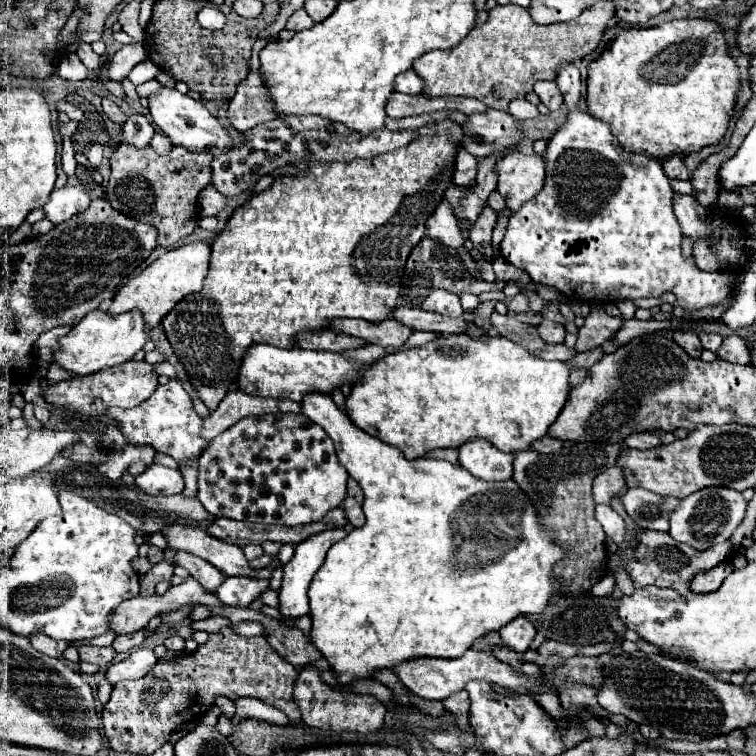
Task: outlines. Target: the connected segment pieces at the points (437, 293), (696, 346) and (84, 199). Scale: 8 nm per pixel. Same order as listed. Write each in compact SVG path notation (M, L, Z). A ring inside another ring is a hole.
M434 290L420 306L422 310L430 310L436 314L446 314L452 318L460 318L462 316L462 306L460 306L460 298L446 292L446 290Z
M680 330L680 332L674 332L672 338L686 350L688 356L694 356L694 358L700 358L702 354L702 344L700 344L700 338L696 332L688 332L688 330Z
M64 186L60 190L54 190L50 194L50 200L44 206L46 218L52 224L60 224L68 218L72 218L78 212L84 212L90 206L90 196L80 186Z

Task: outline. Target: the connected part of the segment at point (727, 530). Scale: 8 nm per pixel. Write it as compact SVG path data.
M702 488L680 500L678 508L670 514L668 534L696 550L706 550L714 544L726 542L732 536L744 518L746 506L748 502L742 498L742 494L732 488Z

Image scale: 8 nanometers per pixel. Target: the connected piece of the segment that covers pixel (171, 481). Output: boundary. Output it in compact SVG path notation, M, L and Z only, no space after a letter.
M150 464L142 474L134 478L136 486L146 494L180 494L184 488L184 480L180 470L166 468L160 464Z

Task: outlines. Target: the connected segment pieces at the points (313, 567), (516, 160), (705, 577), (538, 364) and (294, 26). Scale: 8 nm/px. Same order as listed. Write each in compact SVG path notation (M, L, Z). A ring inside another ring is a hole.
M332 528L332 530L326 530L326 532L320 532L318 536L310 536L306 538L304 542L296 544L296 554L294 558L284 566L284 578L282 578L282 588L280 588L280 614L282 614L282 624L284 626L294 626L294 620L308 614L308 584L312 582L312 576L316 574L316 570L322 566L324 558L326 558L326 552L330 550L332 544L336 544L338 540L342 540L346 536L346 530L344 528Z
M512 152L494 166L498 172L498 192L506 198L506 212L512 216L518 208L534 198L544 184L544 160L538 154Z
M724 560L722 564L718 564L718 568L712 568L710 572L700 572L698 576L694 576L692 584L690 584L690 590L692 592L712 592L712 590L718 590L722 580L732 572L732 560Z
M452 334L418 348L386 354L382 360L366 366L362 380L352 384L344 408L354 426L400 448L408 460L424 458L426 452L436 448L460 448L464 442L476 438L488 440L500 452L518 452L530 450L530 444L544 438L550 424L558 418L570 392L568 374L570 366L566 362L536 358L504 336L484 334L472 338L468 334Z
M304 8L296 10L286 22L286 28L294 30L294 32L300 32L300 30L306 30L306 28L312 28L312 26L314 26L314 20L304 12Z

